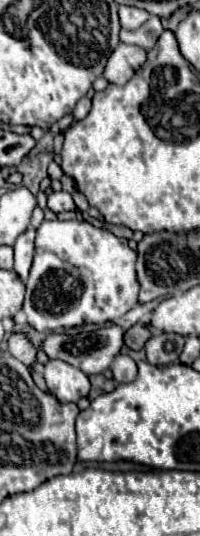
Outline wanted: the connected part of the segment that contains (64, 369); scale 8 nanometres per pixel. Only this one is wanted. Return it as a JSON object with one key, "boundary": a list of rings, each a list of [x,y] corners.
{"boundary":[[[47,361],[43,377],[47,381],[49,391],[61,403],[75,403],[79,397],[87,397],[91,389],[87,375],[65,361]]]}

